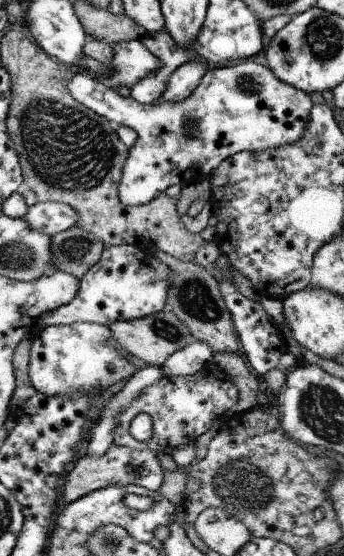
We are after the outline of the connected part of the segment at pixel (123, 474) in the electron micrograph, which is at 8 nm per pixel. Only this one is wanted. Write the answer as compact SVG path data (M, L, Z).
M110 445L108 451L99 457L88 455L85 447L75 457L74 466L68 473L64 483L64 490L58 497L58 510L60 511L70 503L88 495L91 491L112 487L112 485L137 485L153 492L158 492L164 483L164 471L156 457L155 451L136 451L127 447L114 447Z

